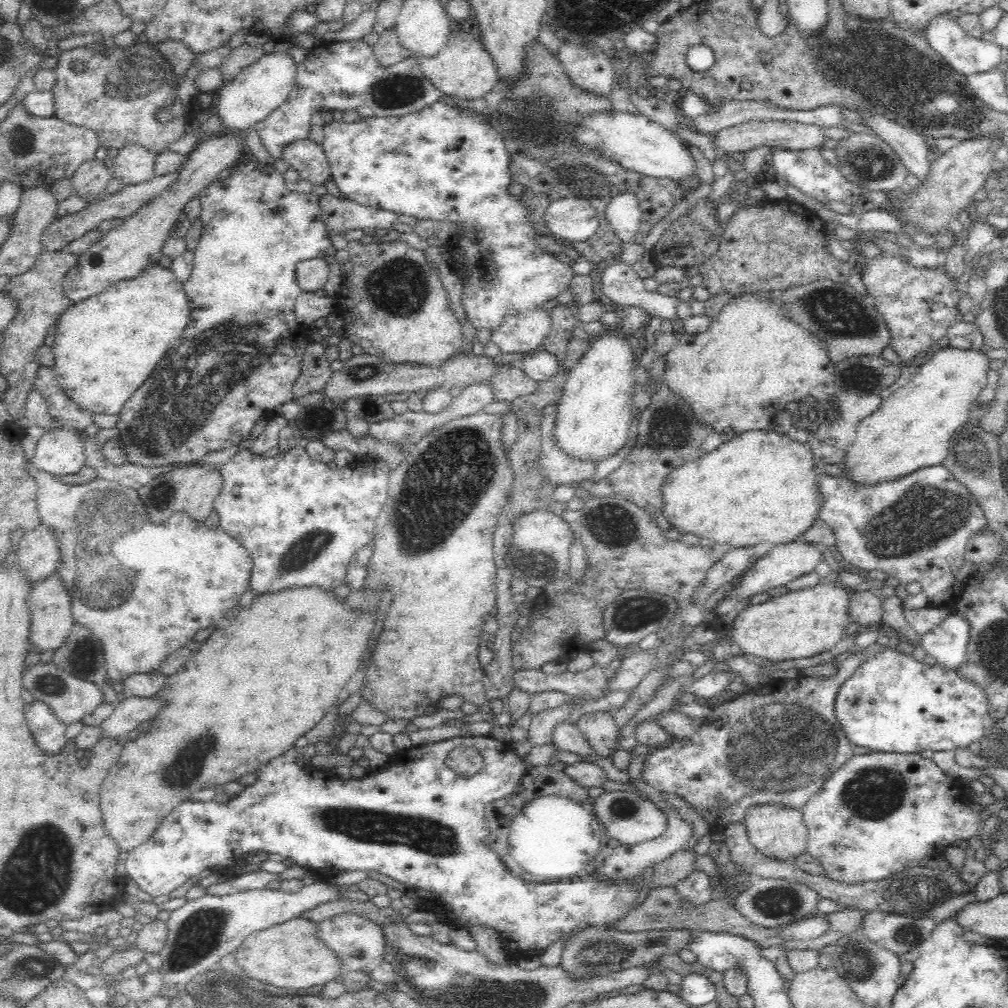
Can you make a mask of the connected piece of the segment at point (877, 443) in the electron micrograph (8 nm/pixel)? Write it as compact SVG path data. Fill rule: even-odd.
M935 346L932 356L906 385L884 397L879 409L857 423L854 446L846 452L846 470L851 482L876 485L876 482L896 481L915 470L941 464L952 433L970 423L972 410L979 406L980 393L988 388L989 363L982 349Z

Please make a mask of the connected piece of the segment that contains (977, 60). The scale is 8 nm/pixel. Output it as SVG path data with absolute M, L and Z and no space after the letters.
M936 14L924 28L922 28L923 37L930 44L930 47L944 58L952 69L960 72L964 77L970 74L984 73L996 68L1001 60L1001 48L992 40L986 41L982 38L970 36L957 21L958 16L949 16L949 14Z

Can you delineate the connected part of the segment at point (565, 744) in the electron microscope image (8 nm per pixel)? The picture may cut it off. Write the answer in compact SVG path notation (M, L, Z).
M568 720L562 721L555 726L553 730L553 743L560 750L567 750L580 756L580 761L586 760L592 762L591 758L594 758L594 761L600 759L595 750L589 746L589 742L584 734L582 734L582 731L575 723Z

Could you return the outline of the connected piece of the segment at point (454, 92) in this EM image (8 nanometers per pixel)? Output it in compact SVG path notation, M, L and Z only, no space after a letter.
M452 31L444 49L436 57L416 55L417 62L424 77L440 89L442 94L458 100L478 100L484 94L490 93L499 80L498 70L484 45L472 34Z

